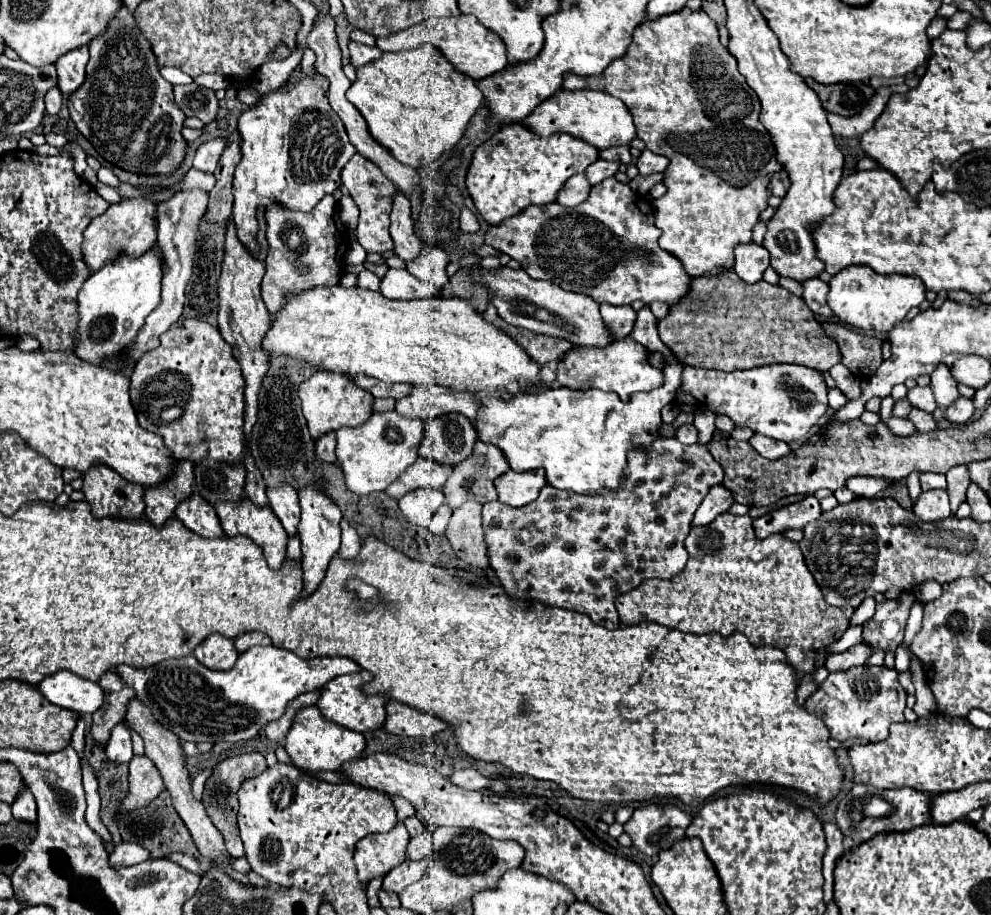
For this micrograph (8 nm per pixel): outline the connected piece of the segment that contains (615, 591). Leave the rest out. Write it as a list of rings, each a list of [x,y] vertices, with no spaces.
[[[656,439],[650,447],[646,447],[646,451],[630,451],[622,491],[578,495],[546,485],[538,499],[526,507],[514,509],[500,501],[486,503],[482,507],[482,517],[490,565],[512,599],[572,609],[588,615],[596,625],[610,631],[618,629],[620,621],[614,599],[632,591],[644,579],[670,579],[684,569],[688,561],[684,539],[690,533],[690,521],[710,487],[720,485],[722,479],[724,471],[714,461],[706,445],[682,445],[676,439]]]

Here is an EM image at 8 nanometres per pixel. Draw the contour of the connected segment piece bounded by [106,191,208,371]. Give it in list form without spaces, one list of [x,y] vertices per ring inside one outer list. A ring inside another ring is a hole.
[[[184,191],[174,195],[170,201],[164,201],[156,207],[156,223],[158,223],[158,245],[164,251],[166,257],[166,269],[164,269],[164,279],[162,279],[162,303],[148,315],[144,329],[138,333],[138,339],[134,347],[126,353],[128,363],[124,367],[116,367],[114,363],[106,365],[112,371],[124,371],[132,367],[146,351],[152,351],[160,345],[160,335],[168,331],[172,323],[176,323],[182,315],[184,307],[184,287],[192,275],[192,257],[194,257],[194,241],[196,241],[196,227],[198,219],[206,211],[208,205],[208,195],[202,191]]]

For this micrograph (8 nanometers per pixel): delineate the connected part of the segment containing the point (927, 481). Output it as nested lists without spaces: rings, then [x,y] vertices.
[[[922,473],[920,475],[920,487],[922,487],[922,491],[946,489],[946,477],[938,475],[938,473]]]

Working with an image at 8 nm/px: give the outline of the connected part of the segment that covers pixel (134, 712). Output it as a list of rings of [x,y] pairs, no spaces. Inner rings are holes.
[[[132,699],[132,701],[130,701],[128,713],[126,713],[126,723],[144,739],[146,757],[150,757],[150,761],[158,767],[158,771],[160,771],[160,775],[162,775],[162,779],[164,779],[164,789],[170,793],[172,805],[174,805],[174,809],[178,811],[178,815],[180,815],[180,819],[184,821],[184,825],[188,827],[188,831],[190,831],[190,835],[192,835],[192,839],[194,839],[194,843],[196,843],[200,855],[202,855],[204,859],[208,859],[212,867],[218,867],[220,871],[226,871],[226,875],[230,875],[234,881],[238,881],[238,883],[242,883],[242,885],[250,885],[250,883],[252,883],[252,885],[260,885],[260,887],[268,885],[268,883],[264,883],[264,879],[262,879],[260,875],[256,875],[253,871],[244,875],[244,873],[238,873],[238,871],[232,869],[232,865],[230,865],[230,855],[228,855],[228,851],[226,851],[226,847],[224,847],[224,839],[222,839],[220,831],[212,825],[210,817],[206,815],[206,809],[204,809],[202,801],[200,801],[200,799],[194,799],[194,795],[192,795],[192,779],[190,779],[190,773],[188,773],[188,769],[186,769],[186,763],[184,763],[182,741],[180,741],[172,731],[168,731],[166,727],[162,727],[162,725],[154,719],[154,715],[150,715],[150,709],[148,709],[142,701],[138,701],[138,699]]]

